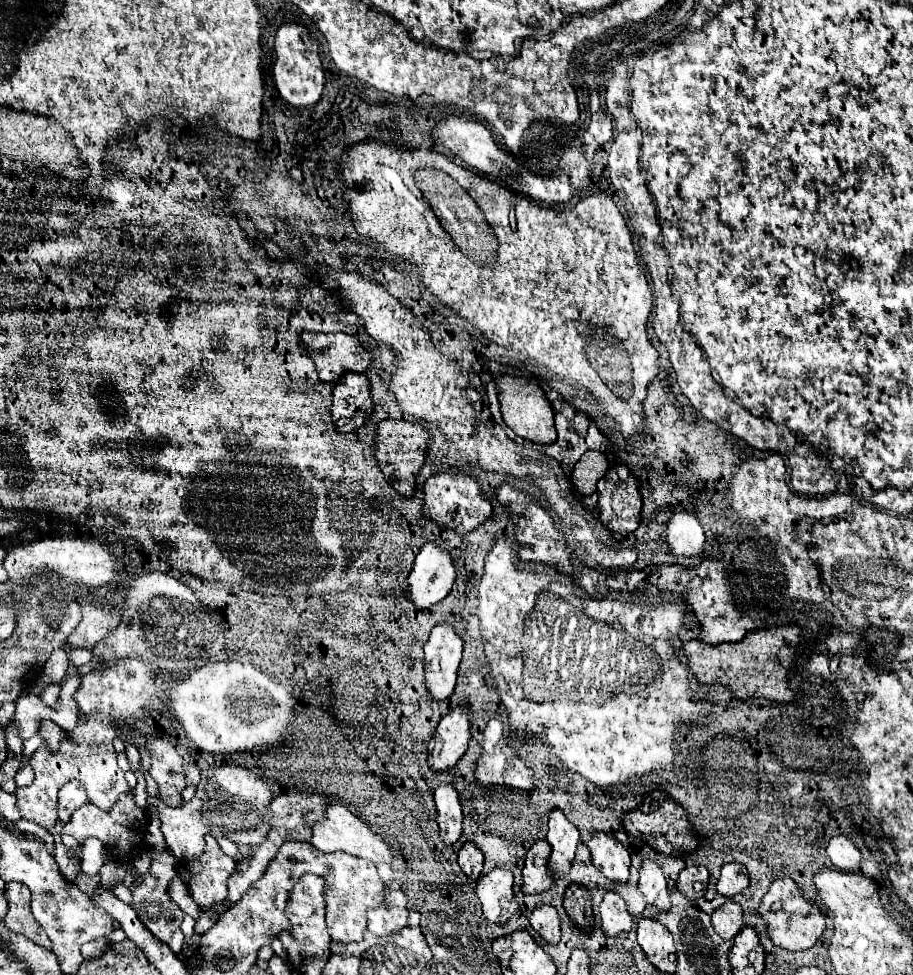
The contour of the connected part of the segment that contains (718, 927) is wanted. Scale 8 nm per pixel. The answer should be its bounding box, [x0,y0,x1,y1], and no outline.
[712,900,744,940]

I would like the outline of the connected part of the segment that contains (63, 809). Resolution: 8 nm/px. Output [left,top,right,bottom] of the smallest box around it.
[58,780,88,824]

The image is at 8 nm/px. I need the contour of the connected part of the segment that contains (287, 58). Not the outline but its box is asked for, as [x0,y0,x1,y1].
[272,22,326,108]

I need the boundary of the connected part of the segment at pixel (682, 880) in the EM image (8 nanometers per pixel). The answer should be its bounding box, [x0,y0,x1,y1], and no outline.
[676,868,708,898]

